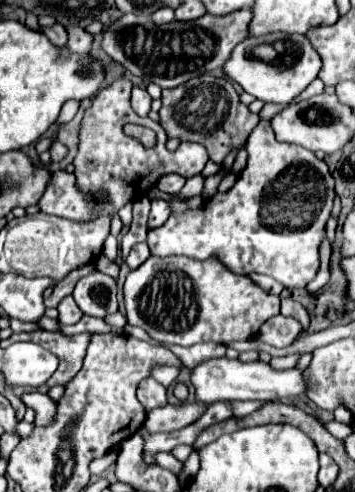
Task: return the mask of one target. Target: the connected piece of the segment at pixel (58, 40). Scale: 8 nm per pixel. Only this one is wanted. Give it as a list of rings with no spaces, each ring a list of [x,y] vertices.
[[[52,24],[52,26],[40,26],[40,30],[50,38],[54,46],[66,46],[66,30],[62,24]]]

